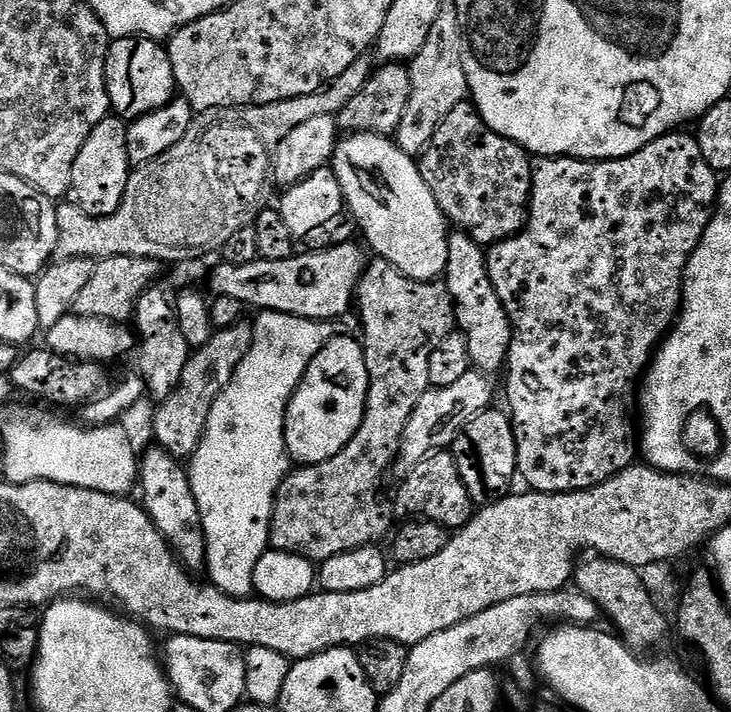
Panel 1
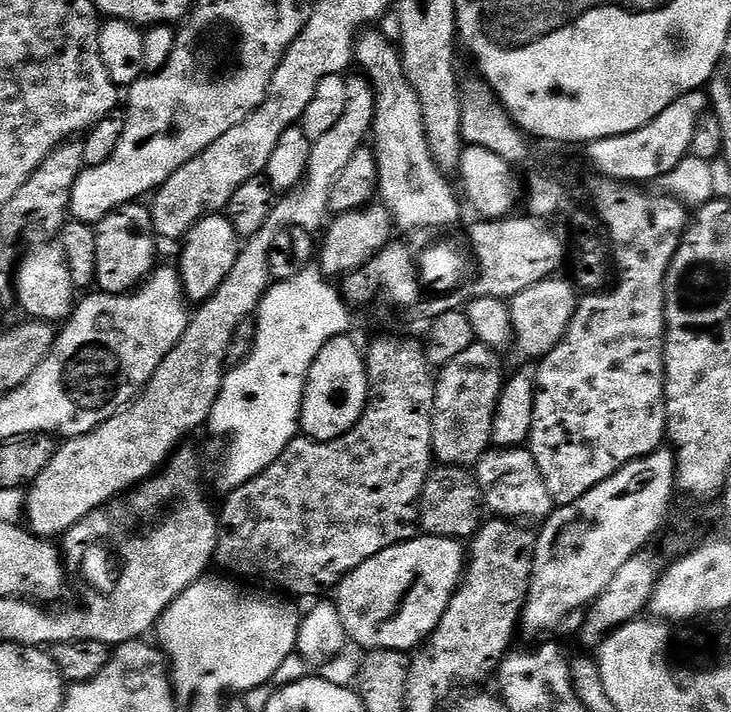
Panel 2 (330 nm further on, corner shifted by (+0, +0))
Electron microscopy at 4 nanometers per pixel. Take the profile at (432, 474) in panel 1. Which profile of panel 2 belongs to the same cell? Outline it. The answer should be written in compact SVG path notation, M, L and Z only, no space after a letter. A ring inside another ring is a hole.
M477 342L470 346L470 350L458 354L454 362L439 369L435 377L436 401L432 407L432 454L439 463L441 460L441 465L461 470L475 469L479 460L493 447L494 410L502 387L502 376L496 373L500 368L496 356L492 348Z

